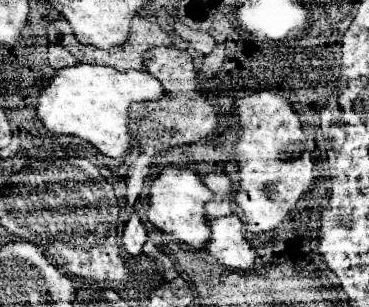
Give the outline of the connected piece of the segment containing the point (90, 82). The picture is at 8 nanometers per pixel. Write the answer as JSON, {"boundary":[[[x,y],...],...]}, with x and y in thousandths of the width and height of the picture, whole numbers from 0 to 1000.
{"boundary":[[[228,208],[152,228],[130,274],[119,274],[103,326],[103,391],[136,436],[206,443],[298,515],[336,515],[352,502],[358,443],[347,430],[347,345],[385,326],[428,326],[444,306],[439,274],[396,228],[314,228],[304,215]]]}

